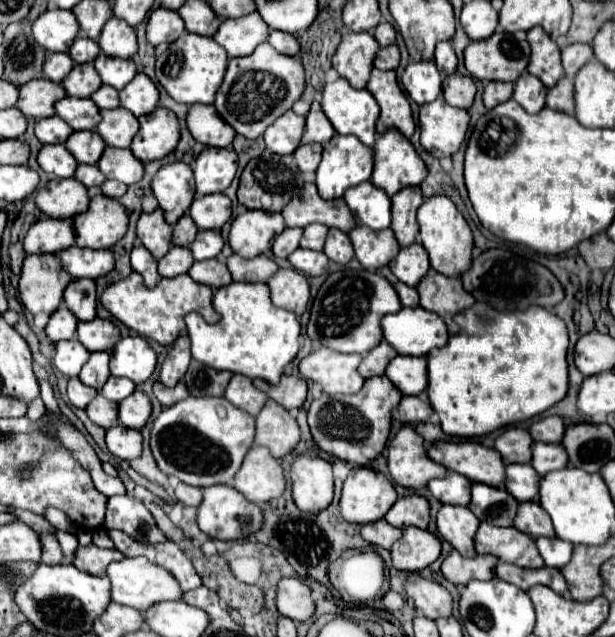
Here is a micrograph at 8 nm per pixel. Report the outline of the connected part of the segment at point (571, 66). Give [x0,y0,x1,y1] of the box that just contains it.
[562,43,594,77]

